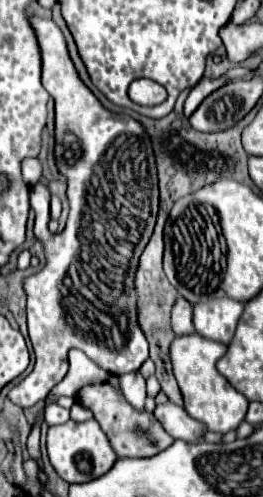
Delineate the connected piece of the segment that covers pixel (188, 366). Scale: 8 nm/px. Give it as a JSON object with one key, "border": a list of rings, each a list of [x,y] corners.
{"border":[[[187,334],[187,336],[177,336],[171,342],[171,364],[173,364],[173,374],[177,378],[177,384],[181,388],[183,400],[185,400],[185,410],[203,422],[207,430],[211,432],[229,432],[237,428],[247,412],[247,398],[239,394],[215,368],[215,362],[227,352],[227,346],[221,342],[207,340],[199,334]]]}

